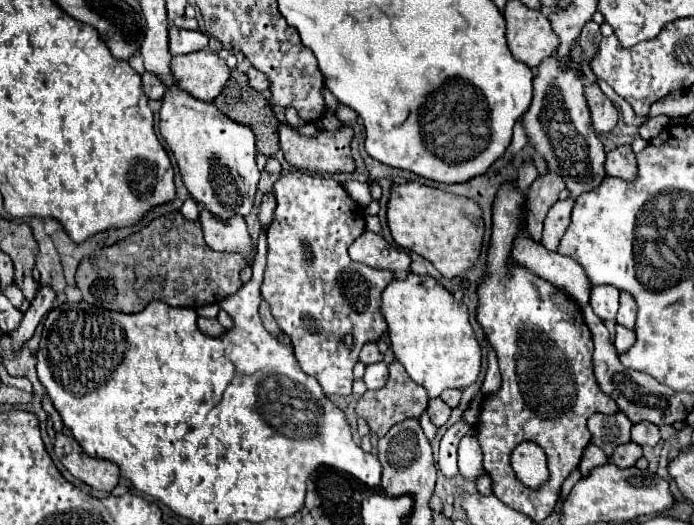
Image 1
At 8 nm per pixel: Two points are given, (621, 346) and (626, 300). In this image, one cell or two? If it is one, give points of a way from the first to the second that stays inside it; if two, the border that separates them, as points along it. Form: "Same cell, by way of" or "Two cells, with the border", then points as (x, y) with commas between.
Two cells, with the border (617, 323), (621, 324), (623, 327), (629, 328), (630, 330), (634, 329)

